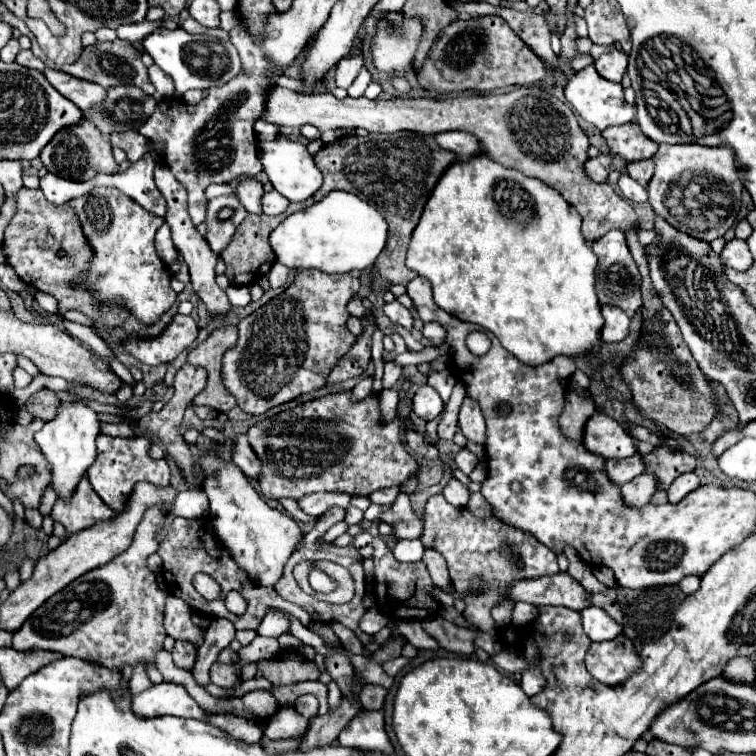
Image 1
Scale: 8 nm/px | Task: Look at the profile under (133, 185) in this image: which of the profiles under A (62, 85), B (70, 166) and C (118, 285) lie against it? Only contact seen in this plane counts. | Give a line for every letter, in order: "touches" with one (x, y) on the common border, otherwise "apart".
A: apart
B: touches (105, 173)
C: touches (132, 198)

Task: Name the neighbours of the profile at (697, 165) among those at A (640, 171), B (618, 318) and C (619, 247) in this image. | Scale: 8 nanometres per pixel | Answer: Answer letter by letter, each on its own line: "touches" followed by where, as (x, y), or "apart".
A: touches (653, 172)
B: apart
C: apart

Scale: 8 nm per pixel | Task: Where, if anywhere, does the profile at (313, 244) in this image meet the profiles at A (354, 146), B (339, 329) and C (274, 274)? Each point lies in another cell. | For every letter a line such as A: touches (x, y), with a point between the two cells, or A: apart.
A: touches (369, 205)
B: touches (323, 271)
C: touches (283, 264)

